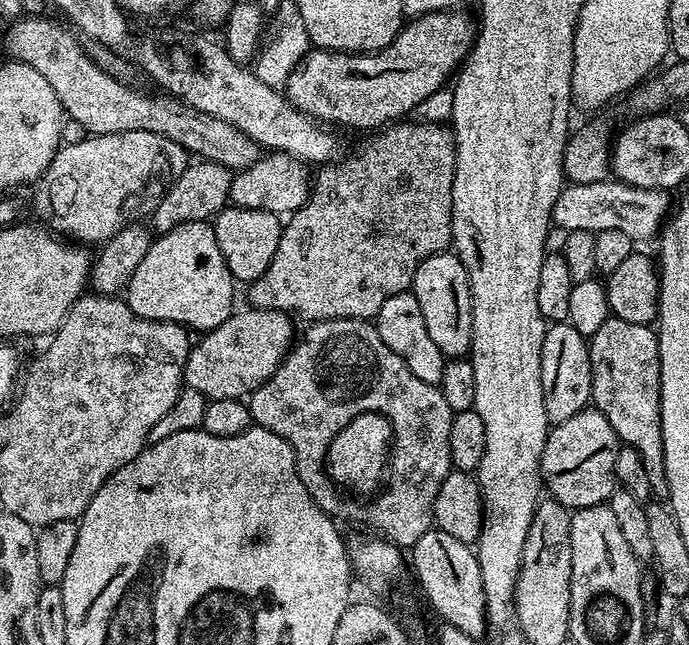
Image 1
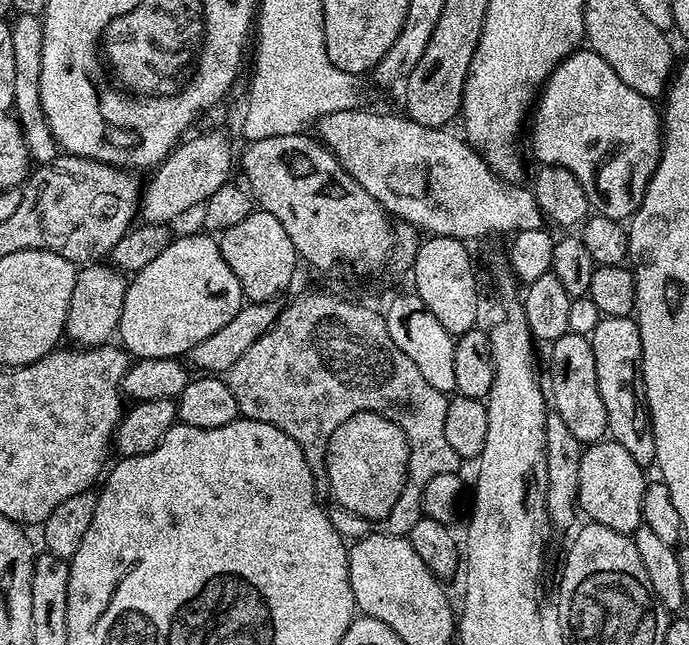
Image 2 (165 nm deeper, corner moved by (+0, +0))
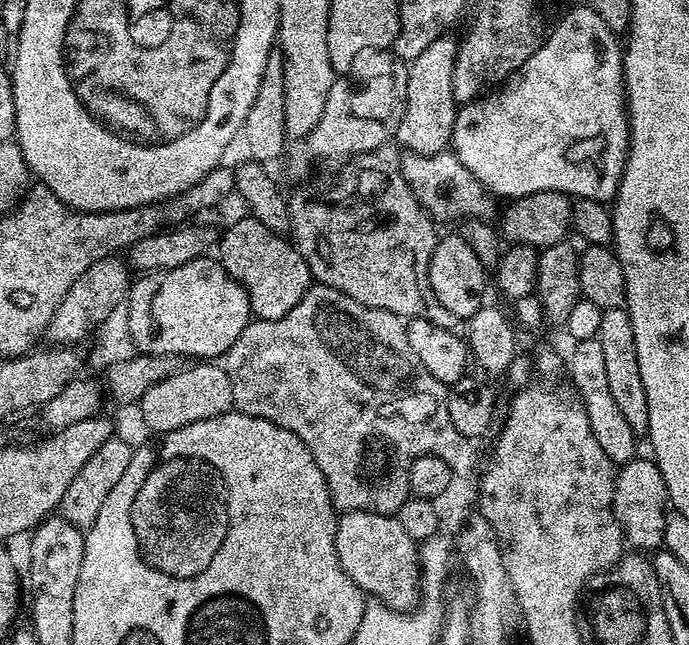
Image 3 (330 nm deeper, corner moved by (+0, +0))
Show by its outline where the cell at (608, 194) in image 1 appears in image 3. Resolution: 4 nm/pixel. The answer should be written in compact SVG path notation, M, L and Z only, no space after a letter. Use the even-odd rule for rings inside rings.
M445 150L438 154L423 156L422 154L408 154L405 160L398 164L400 172L404 175L404 181L410 186L410 190L416 196L425 212L433 221L453 220L459 222L469 218L484 218L494 203L493 197L480 185L478 178L458 162L455 152Z

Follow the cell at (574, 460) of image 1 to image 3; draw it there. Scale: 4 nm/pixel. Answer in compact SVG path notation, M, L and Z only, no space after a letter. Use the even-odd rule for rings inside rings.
M633 458L627 464L619 465L616 472L616 485L614 486L614 500L612 509L618 518L620 528L624 532L625 541L632 544L633 549L652 548L656 550L664 543L666 518L670 511L668 487L662 478L660 468L655 459L640 460Z

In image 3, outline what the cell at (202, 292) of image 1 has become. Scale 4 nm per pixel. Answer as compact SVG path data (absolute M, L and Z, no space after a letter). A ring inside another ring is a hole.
M202 255L186 262L186 266L150 272L137 280L140 281L129 287L126 297L129 334L137 353L220 358L250 323L252 308L246 290L222 267L219 259Z

